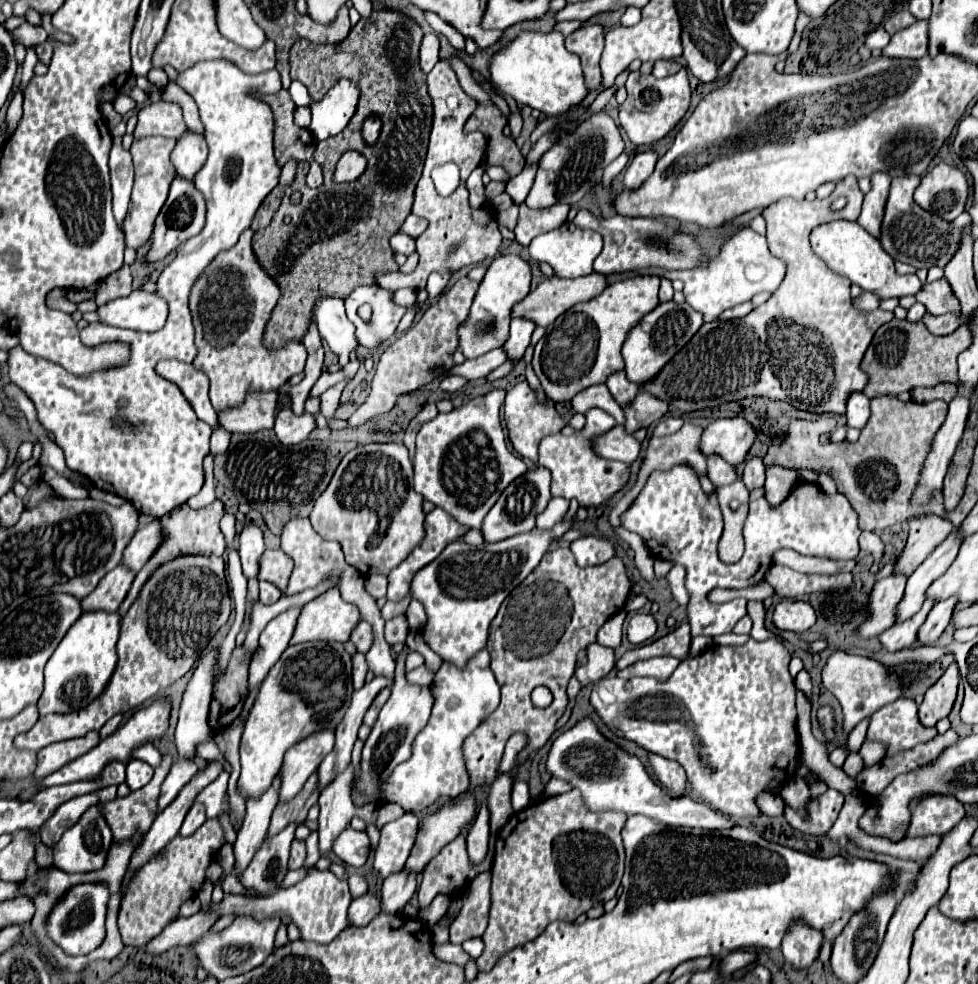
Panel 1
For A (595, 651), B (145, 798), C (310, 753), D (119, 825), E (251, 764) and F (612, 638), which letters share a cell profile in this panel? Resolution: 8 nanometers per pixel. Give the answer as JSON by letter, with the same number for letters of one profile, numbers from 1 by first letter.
{"A":1,"B":2,"C":3,"D":2,"E":4,"F":5}

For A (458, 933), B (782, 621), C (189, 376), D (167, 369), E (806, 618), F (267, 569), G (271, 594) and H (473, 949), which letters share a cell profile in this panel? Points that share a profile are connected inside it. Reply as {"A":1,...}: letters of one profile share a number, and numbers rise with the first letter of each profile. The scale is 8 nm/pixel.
{"A":1,"B":2,"C":3,"D":3,"E":2,"F":4,"G":5,"H":6}

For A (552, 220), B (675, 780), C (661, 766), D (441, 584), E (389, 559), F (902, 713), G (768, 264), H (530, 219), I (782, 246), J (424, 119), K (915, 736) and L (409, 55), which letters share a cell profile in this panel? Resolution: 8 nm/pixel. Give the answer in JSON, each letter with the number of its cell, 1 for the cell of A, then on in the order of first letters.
{"A":1,"B":2,"C":2,"D":3,"E":4,"F":5,"G":6,"H":1,"I":7,"J":8,"K":5,"L":8}

